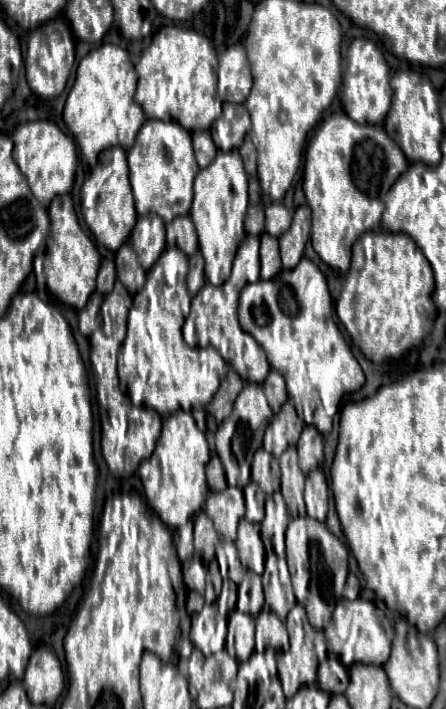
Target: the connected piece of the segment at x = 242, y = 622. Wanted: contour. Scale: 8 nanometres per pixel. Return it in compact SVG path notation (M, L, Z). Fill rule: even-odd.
M234 610L228 618L228 630L234 632L234 648L236 658L240 662L248 660L254 650L254 618Z

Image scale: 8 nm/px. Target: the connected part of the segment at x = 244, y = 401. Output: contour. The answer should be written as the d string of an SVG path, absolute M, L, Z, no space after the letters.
M254 382L244 384L242 392L236 398L236 404L234 404L232 412L236 412L244 422L248 422L250 432L254 436L256 434L262 436L268 422L272 420L272 410L266 402L264 390L262 390L260 384L254 384Z

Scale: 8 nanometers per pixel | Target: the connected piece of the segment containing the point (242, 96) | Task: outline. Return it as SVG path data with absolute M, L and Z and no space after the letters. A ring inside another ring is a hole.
M234 44L224 54L220 54L218 96L222 102L242 104L248 98L250 88L252 88L252 74L246 50L242 44Z

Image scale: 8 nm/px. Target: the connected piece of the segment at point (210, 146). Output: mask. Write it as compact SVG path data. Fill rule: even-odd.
M208 130L204 132L194 132L192 134L192 140L194 140L194 152L196 152L196 160L198 160L198 166L204 168L212 162L212 158L216 156L216 146L212 142L212 136Z

